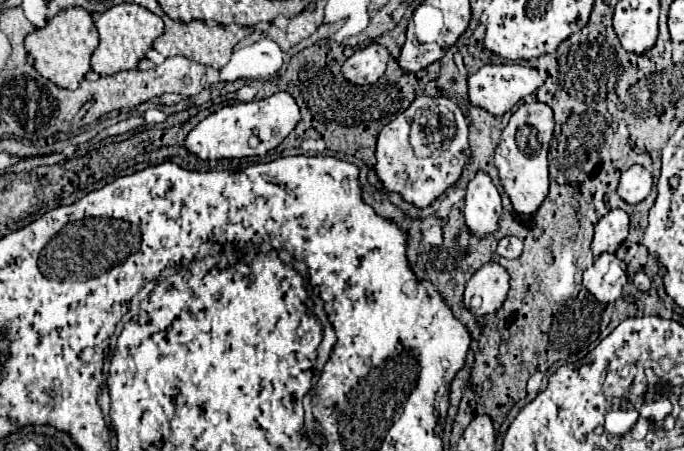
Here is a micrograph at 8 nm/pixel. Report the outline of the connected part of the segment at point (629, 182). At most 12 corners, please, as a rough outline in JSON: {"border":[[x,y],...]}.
{"border":[[631,166],[621,174],[617,194],[627,204],[645,200],[653,176],[643,166]]}

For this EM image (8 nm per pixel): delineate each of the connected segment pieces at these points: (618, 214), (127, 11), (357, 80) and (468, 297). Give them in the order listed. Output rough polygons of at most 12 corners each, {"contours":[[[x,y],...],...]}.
{"contours":[[[611,210],[595,226],[593,256],[615,252],[629,234],[625,210]],[[139,4],[99,14],[91,68],[137,68],[163,20]],[[381,44],[357,50],[341,66],[351,84],[375,84],[387,66]],[[485,264],[465,286],[463,306],[475,316],[497,312],[509,274]]]}

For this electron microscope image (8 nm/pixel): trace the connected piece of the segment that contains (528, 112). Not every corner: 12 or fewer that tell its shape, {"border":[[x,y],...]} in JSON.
{"border":[[521,104],[495,150],[505,194],[531,222],[549,192],[553,110]]}

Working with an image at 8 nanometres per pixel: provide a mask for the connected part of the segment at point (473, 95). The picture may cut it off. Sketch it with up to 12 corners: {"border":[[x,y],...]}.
{"border":[[487,64],[467,78],[469,102],[503,116],[545,72]]}

